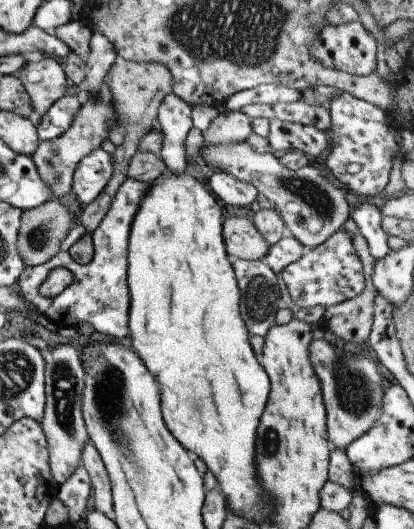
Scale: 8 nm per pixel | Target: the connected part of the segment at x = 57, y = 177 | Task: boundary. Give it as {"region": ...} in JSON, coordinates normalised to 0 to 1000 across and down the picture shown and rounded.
{"region":[[[244,178],[198,181],[198,197],[179,221],[179,231],[152,255],[128,265],[104,265],[77,293],[97,333],[121,350],[126,372],[147,376],[174,357],[174,342],[186,310],[222,285],[244,280],[244,270],[263,259],[266,244],[290,236],[275,191],[251,189]]]}

